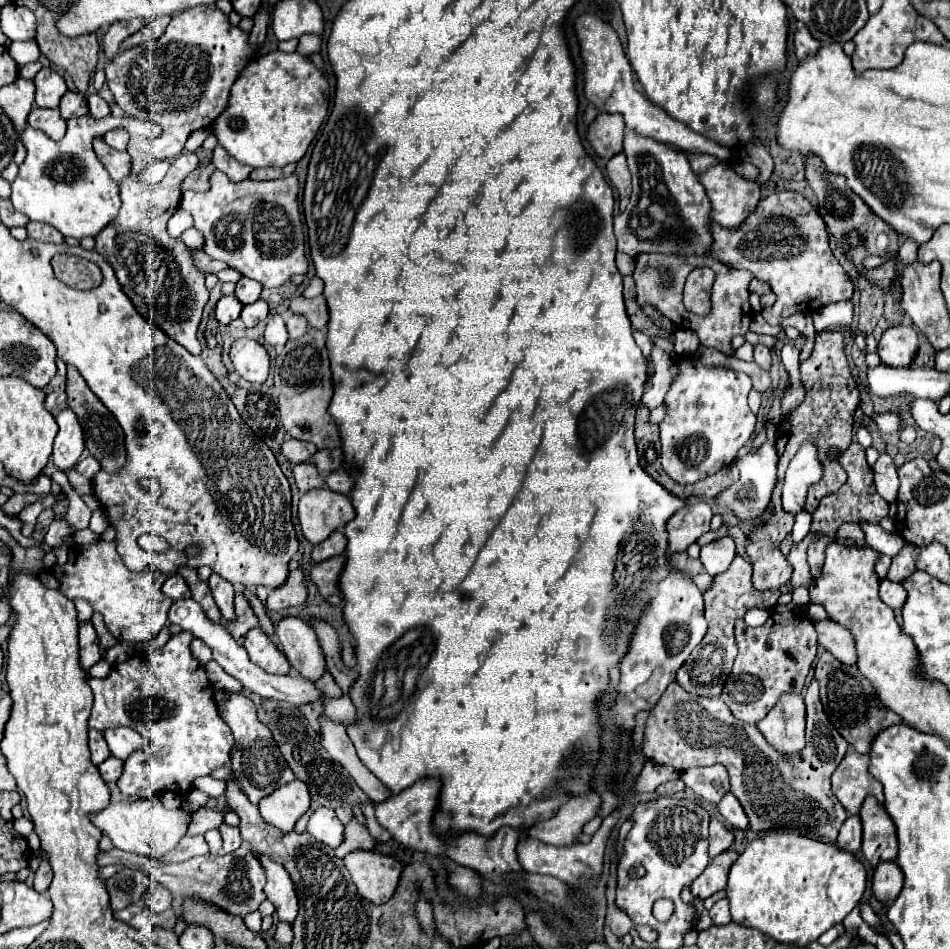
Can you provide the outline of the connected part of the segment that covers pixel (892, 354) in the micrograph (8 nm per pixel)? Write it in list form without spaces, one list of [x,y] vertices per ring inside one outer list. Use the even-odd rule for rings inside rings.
[[[907,322],[887,328],[877,344],[877,354],[881,362],[887,366],[909,366],[919,346],[917,338],[917,330]]]

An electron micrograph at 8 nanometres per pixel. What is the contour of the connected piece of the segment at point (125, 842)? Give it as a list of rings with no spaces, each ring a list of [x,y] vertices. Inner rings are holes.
[[[121,800],[121,802],[111,802],[107,808],[89,814],[91,822],[113,842],[115,848],[121,848],[125,852],[133,852],[139,856],[149,856],[149,858],[161,858],[177,842],[181,836],[187,832],[187,812],[183,808],[179,810],[167,810],[159,800]]]

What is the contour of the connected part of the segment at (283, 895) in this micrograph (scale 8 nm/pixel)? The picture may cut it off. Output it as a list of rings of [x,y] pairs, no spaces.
[[[259,854],[259,858],[267,872],[267,886],[265,886],[267,900],[273,902],[279,922],[293,924],[297,916],[297,896],[289,874],[285,872],[285,868],[281,868],[277,862],[271,862],[267,856]]]

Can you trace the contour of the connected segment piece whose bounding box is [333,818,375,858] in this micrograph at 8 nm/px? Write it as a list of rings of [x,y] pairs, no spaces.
[[[353,818],[345,828],[343,842],[333,852],[335,852],[337,858],[343,858],[345,854],[349,854],[353,850],[371,850],[373,846],[375,846],[375,840],[369,836],[367,828],[357,824],[357,820]]]

